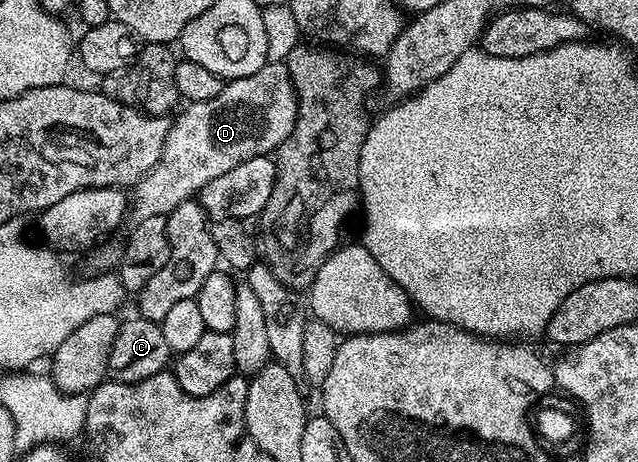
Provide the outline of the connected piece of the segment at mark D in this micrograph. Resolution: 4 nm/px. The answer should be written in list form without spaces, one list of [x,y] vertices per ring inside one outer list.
[[[267,61],[261,69],[253,72],[253,76],[230,79],[224,85],[221,96],[184,105],[178,114],[179,119],[171,122],[161,160],[151,169],[151,173],[144,176],[134,187],[133,214],[136,219],[148,218],[154,214],[171,214],[177,208],[177,204],[192,201],[199,190],[205,188],[205,184],[209,184],[209,180],[225,176],[229,168],[237,168],[237,164],[245,160],[253,160],[262,154],[270,155],[278,150],[295,127],[299,115],[299,97],[295,94],[286,62]]]

